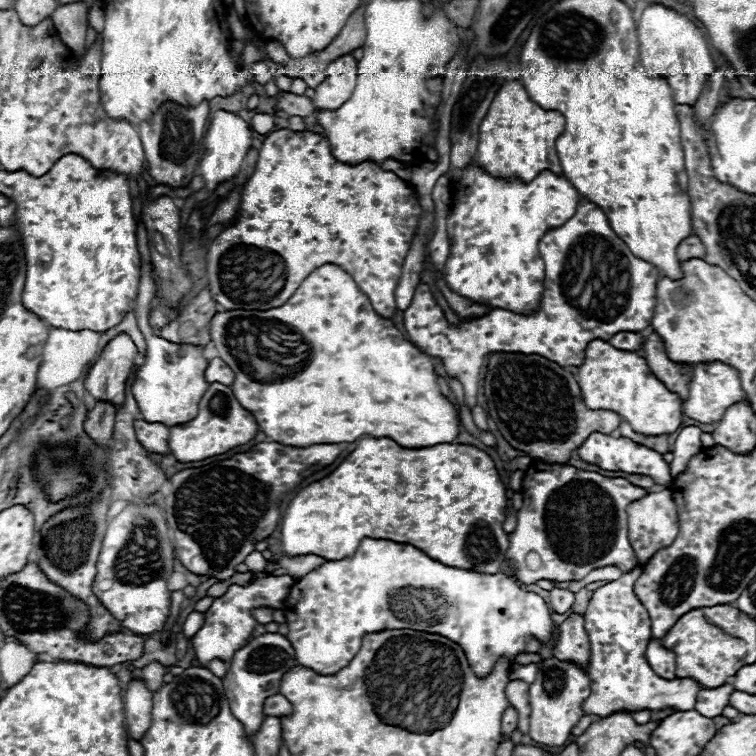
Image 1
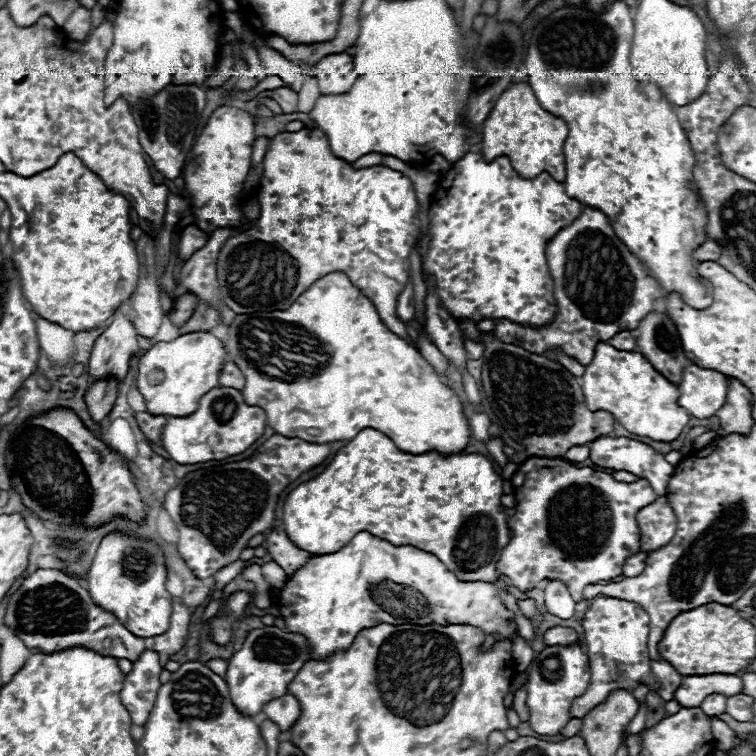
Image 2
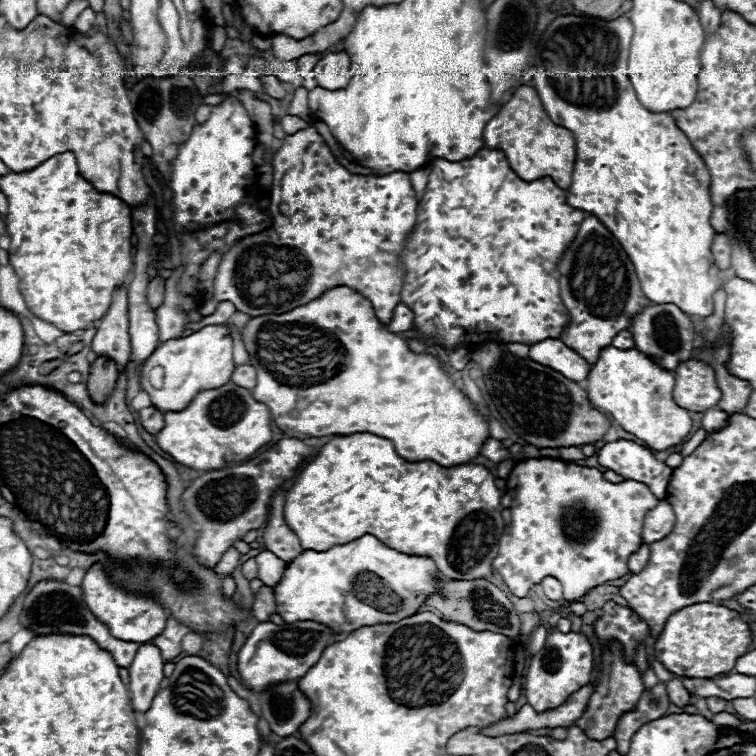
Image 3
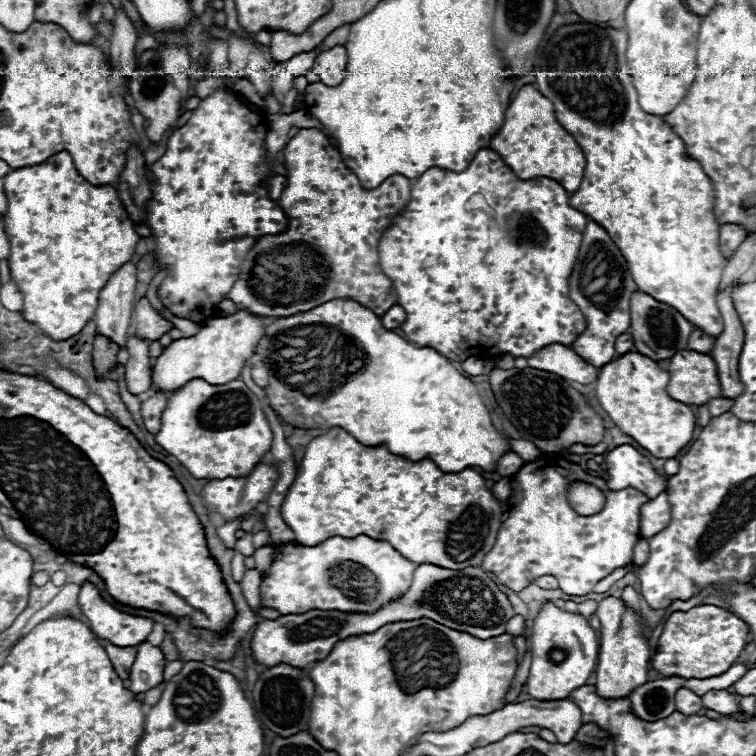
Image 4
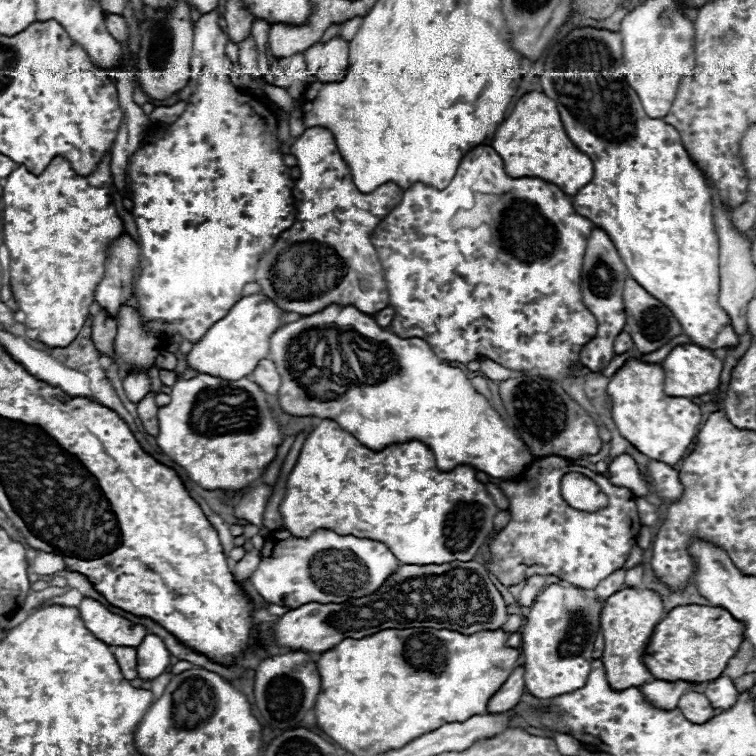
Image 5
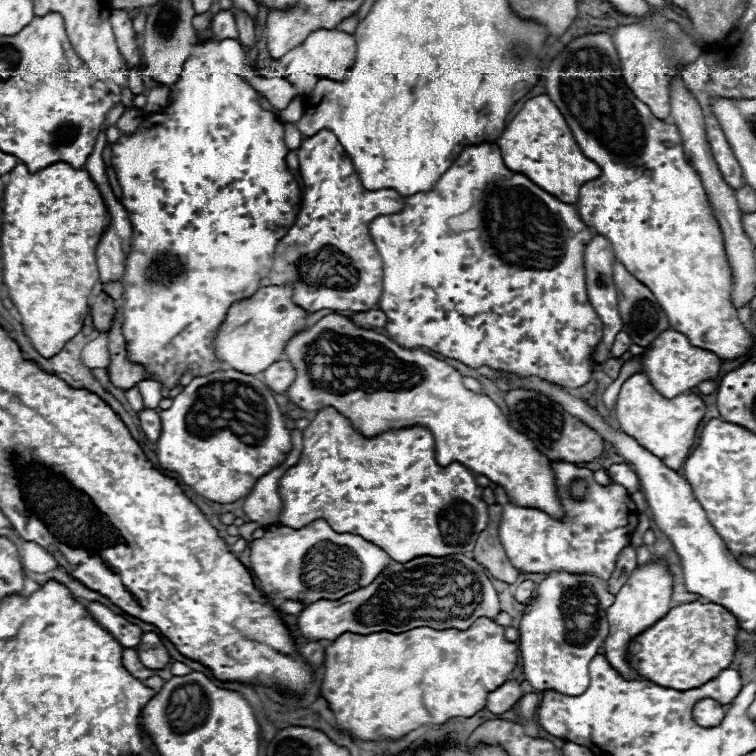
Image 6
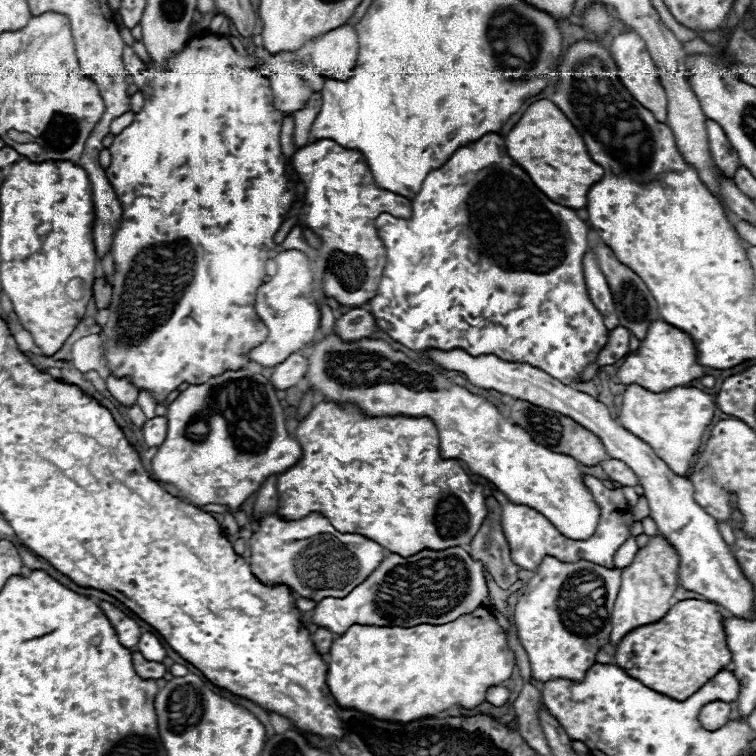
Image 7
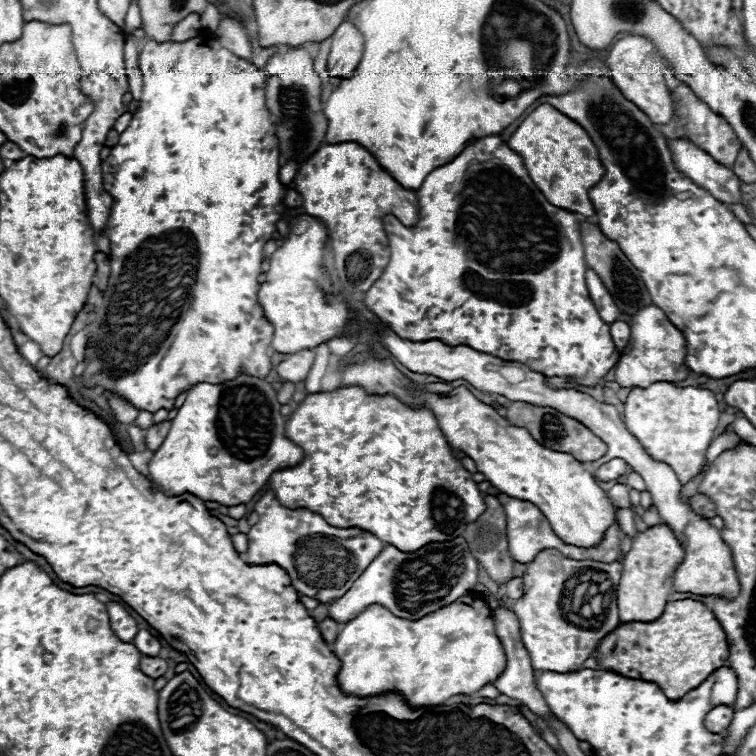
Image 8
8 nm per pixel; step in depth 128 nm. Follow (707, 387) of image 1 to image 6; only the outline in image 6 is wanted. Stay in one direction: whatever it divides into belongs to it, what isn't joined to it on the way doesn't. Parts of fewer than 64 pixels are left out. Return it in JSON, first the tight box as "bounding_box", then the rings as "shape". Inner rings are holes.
{"bounding_box":[642,330,722,398],"shape":[[[666,330],[644,352],[644,370],[642,372],[648,374],[652,386],[664,398],[674,398],[678,394],[688,392],[690,388],[698,386],[700,382],[716,380],[716,376],[720,372],[720,364],[722,364],[722,360],[716,354],[692,346],[688,342],[688,338],[684,334],[680,334],[680,332],[676,332],[676,330]]]}

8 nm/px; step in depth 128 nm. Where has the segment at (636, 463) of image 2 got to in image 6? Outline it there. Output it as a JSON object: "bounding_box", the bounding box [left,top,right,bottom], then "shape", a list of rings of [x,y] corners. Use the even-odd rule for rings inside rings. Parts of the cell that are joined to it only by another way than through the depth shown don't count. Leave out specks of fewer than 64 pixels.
{"bounding_box":[608,464,640,494],"shape":[[[612,464],[608,468],[608,474],[610,474],[610,480],[614,484],[624,486],[630,494],[636,492],[636,490],[640,490],[640,480],[638,480],[636,472],[628,464]]]}

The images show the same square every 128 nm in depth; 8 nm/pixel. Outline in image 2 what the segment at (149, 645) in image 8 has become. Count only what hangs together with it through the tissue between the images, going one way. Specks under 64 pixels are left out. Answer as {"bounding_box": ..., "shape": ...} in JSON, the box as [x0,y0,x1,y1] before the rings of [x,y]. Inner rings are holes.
{"bounding_box":[120,650,162,726],"shape":[[[146,650],[134,662],[134,668],[124,680],[120,700],[128,710],[132,722],[138,726],[144,726],[148,722],[148,716],[154,708],[158,688],[162,686],[158,680],[160,672],[162,672],[162,666],[158,662],[158,654],[152,650]]]}

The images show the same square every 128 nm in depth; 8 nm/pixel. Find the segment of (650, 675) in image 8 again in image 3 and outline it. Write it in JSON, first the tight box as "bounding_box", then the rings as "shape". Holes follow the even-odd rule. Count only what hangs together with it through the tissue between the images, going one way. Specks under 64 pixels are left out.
{"bounding_box":[656,602,752,678],"shape":[[[702,602],[674,612],[658,636],[656,658],[676,676],[714,678],[732,670],[736,660],[752,650],[752,630],[736,610]]]}

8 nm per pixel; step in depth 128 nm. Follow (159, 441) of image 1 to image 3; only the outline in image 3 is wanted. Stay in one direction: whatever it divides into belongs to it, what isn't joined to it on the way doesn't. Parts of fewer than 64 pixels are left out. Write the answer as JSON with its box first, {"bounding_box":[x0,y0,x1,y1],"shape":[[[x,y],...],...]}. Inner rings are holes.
{"bounding_box":[140,406,164,434],"shape":[[[154,406],[150,408],[142,408],[140,410],[140,422],[146,428],[146,432],[150,434],[158,434],[164,428],[164,414],[160,410],[156,410]]]}

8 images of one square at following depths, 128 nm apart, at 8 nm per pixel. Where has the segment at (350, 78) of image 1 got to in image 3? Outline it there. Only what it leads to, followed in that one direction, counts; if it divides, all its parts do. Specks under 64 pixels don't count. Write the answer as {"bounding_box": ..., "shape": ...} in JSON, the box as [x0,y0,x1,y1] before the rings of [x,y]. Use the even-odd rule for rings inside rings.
{"bounding_box":[312,52,352,90],"shape":[[[328,52],[320,58],[320,62],[312,70],[312,78],[318,82],[320,88],[326,90],[342,90],[348,86],[352,78],[350,58],[346,52]]]}

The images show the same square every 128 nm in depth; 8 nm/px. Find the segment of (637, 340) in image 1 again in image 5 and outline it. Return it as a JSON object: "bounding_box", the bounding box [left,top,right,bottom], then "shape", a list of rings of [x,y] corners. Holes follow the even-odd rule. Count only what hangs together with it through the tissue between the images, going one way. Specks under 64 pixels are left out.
{"bounding_box":[614,332,634,354],"shape":[[[626,332],[618,334],[616,340],[614,340],[614,352],[616,352],[616,354],[624,354],[624,352],[628,352],[630,348],[634,348],[634,342],[632,342],[630,334],[626,334]]]}

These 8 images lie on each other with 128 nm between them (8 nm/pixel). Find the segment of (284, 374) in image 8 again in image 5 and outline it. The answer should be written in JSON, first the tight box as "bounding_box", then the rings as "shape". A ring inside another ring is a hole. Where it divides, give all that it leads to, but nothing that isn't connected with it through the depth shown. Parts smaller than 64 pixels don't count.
{"bounding_box":[252,360,280,394],"shape":[[[260,360],[256,370],[252,372],[254,376],[254,382],[266,392],[266,394],[276,394],[278,388],[280,388],[280,374],[276,372],[276,366],[274,362],[270,360]]]}

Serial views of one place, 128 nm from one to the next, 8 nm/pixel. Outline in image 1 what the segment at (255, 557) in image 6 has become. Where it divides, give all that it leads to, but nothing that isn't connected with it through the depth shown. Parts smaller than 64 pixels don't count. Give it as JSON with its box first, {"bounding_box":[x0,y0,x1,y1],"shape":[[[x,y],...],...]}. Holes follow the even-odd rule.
{"bounding_box":[282,538,556,678],"shape":[[[364,538],[352,558],[330,560],[296,580],[288,598],[284,600],[282,610],[288,624],[286,638],[296,650],[296,662],[316,670],[316,674],[336,674],[348,666],[348,662],[352,662],[352,658],[358,654],[364,634],[408,628],[452,638],[452,642],[464,650],[472,672],[478,678],[486,678],[494,670],[498,658],[514,658],[516,654],[526,652],[530,638],[546,644],[554,638],[556,630],[550,618],[552,612],[544,598],[534,592],[526,592],[514,578],[506,576],[504,572],[476,574],[474,570],[444,566],[410,544],[372,538]]]}

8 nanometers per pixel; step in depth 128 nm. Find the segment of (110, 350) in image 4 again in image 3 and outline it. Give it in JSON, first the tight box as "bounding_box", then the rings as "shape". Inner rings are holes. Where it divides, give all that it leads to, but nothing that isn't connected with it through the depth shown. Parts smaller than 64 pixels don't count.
{"bounding_box":[88,358,118,404],"shape":[[[96,358],[90,366],[88,374],[88,394],[94,404],[104,404],[106,398],[112,394],[118,378],[118,368],[108,358]]]}

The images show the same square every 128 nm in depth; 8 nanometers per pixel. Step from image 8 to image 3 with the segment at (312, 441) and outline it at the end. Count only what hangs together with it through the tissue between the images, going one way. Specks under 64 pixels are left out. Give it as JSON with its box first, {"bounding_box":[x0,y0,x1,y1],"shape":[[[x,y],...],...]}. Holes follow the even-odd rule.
{"bounding_box":[284,432,504,580],"shape":[[[362,432],[362,434],[336,436],[336,438],[332,438],[316,454],[316,458],[300,472],[300,476],[294,482],[294,486],[286,492],[284,520],[290,526],[290,530],[298,536],[300,546],[304,550],[324,552],[324,550],[330,550],[336,544],[346,544],[346,542],[352,542],[352,540],[356,540],[356,538],[360,538],[364,534],[372,534],[380,542],[384,542],[386,546],[390,546],[394,550],[400,550],[404,554],[430,556],[438,564],[440,572],[446,578],[450,578],[450,580],[476,580],[476,578],[492,578],[494,576],[494,572],[492,572],[492,558],[496,558],[496,554],[498,554],[498,540],[500,540],[500,534],[504,532],[504,520],[502,520],[502,514],[500,514],[500,498],[502,498],[502,492],[496,488],[494,476],[490,474],[490,470],[486,466],[480,466],[480,464],[460,464],[460,466],[444,468],[444,466],[440,466],[436,462],[430,462],[430,460],[424,460],[424,462],[408,462],[408,460],[404,460],[402,456],[396,454],[396,450],[394,450],[394,446],[392,446],[392,442],[388,438],[380,438],[376,434]]]}

